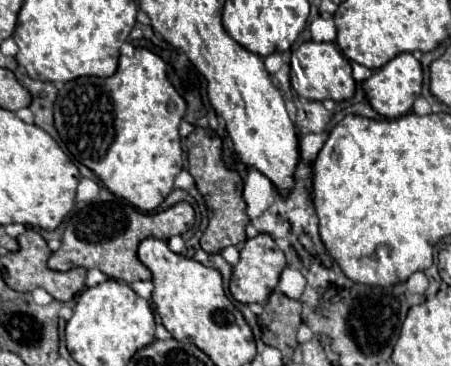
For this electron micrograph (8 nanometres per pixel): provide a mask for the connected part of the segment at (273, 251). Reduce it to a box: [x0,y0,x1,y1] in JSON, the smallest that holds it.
[229,233,285,305]

